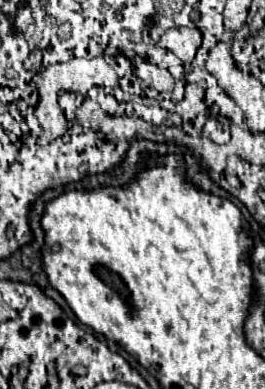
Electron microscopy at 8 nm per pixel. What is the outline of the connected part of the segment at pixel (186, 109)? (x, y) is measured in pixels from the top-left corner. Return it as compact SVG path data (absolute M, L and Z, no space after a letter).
M186 83L184 99L176 104L176 110L178 111L172 112L178 114L182 119L193 119L199 114L206 114L207 106L204 103L203 96L195 94L193 86Z

